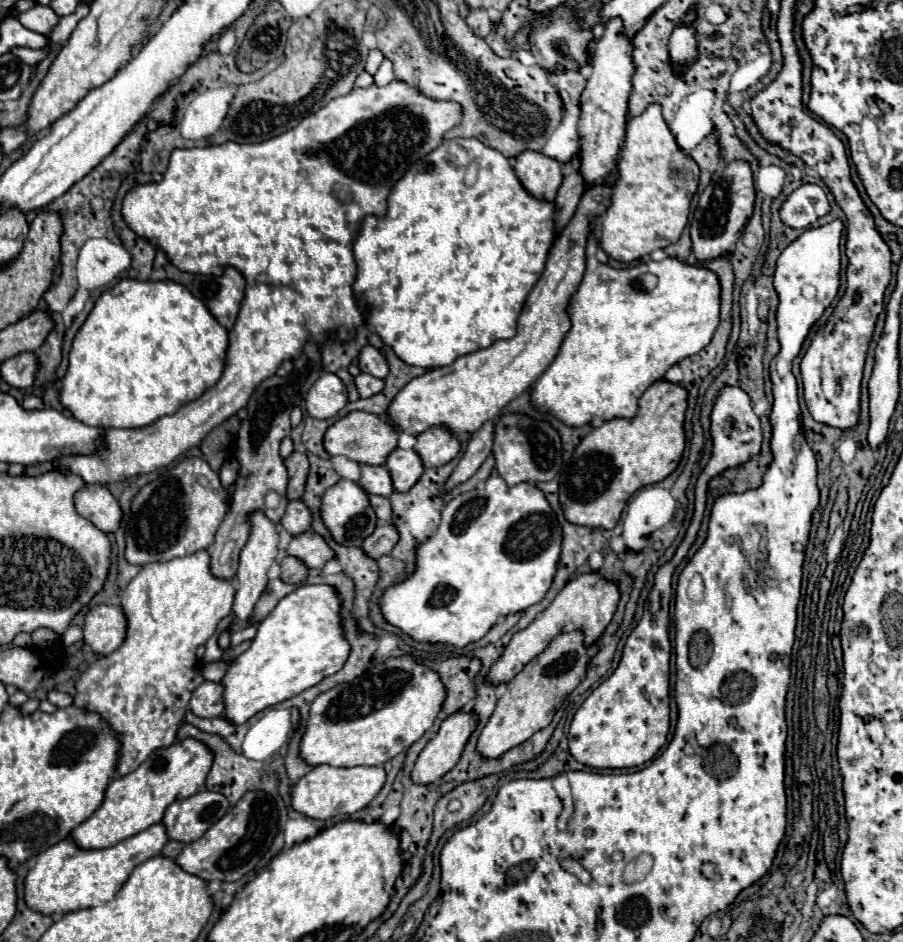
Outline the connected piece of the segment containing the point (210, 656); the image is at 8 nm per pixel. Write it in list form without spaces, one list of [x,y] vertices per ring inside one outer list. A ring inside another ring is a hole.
[[[216,634],[206,642],[206,652],[204,652],[204,658],[202,658],[202,662],[218,662],[220,658],[222,658],[222,650],[220,650],[220,646],[216,644]]]

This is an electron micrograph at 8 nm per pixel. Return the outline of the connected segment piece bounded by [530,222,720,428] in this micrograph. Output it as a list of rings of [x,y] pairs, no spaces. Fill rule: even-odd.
[[[592,222],[586,244],[586,272],[566,306],[572,326],[566,332],[554,362],[530,388],[530,404],[534,408],[552,412],[554,418],[572,428],[580,428],[592,422],[592,418],[634,418],[640,394],[660,380],[670,366],[708,346],[720,318],[720,284],[716,274],[708,268],[664,258],[662,262],[642,262],[632,268],[616,270],[598,262],[596,250],[596,222]]]

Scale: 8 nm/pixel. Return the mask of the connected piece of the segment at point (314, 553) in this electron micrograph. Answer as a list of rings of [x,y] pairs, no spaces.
[[[312,530],[292,536],[292,540],[286,548],[286,554],[304,562],[306,568],[318,568],[318,570],[334,556],[330,546],[324,542],[324,538]]]

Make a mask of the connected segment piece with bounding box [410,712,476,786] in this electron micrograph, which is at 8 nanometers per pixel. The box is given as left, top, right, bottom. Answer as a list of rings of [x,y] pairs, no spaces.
[[[456,712],[448,716],[442,722],[438,734],[418,754],[414,768],[410,772],[412,782],[428,786],[440,780],[446,772],[450,772],[456,766],[464,750],[464,744],[468,742],[474,728],[476,728],[474,714]]]

